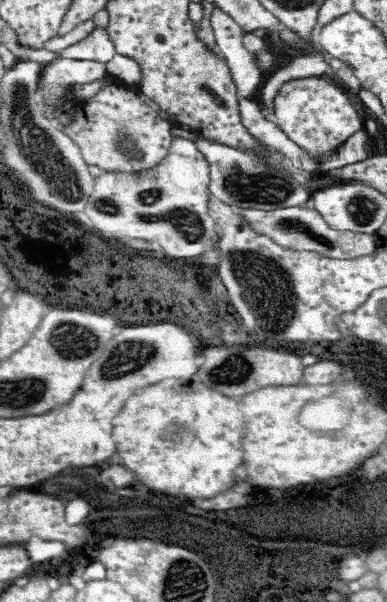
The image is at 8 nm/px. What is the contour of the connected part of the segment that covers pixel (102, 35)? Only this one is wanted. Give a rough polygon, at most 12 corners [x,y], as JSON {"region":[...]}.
{"region":[[96,26],[65,58],[107,64],[116,50],[106,26]]}

